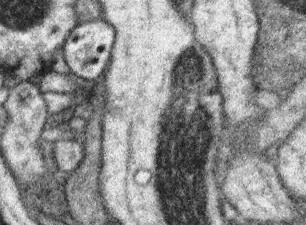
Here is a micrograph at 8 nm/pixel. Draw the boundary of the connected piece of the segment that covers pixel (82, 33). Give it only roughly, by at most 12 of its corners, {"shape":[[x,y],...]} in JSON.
{"shape":[[103,18],[77,23],[63,44],[68,68],[101,80],[115,28]]}

